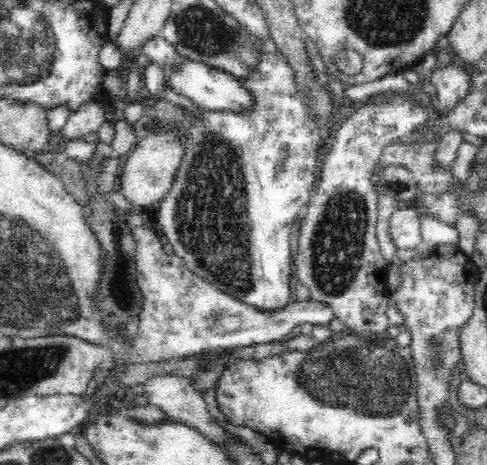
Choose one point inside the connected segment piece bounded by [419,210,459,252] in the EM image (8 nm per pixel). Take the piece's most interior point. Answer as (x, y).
(434, 232)

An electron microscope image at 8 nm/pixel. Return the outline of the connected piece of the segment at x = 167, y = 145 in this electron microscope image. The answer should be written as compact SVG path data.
M178 130L180 140L176 138L176 132L158 132L148 134L137 142L136 148L132 148L129 158L124 162L122 176L120 176L120 193L132 208L139 210L154 209L158 202L165 198L174 184L174 178L184 154L185 144L181 142L181 130Z

